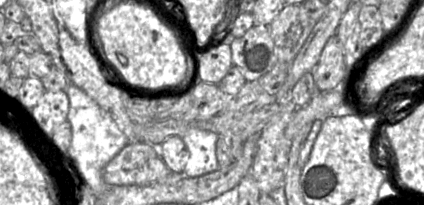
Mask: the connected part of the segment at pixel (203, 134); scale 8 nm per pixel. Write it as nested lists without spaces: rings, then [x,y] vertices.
[[[190,127],[181,138],[189,151],[184,176],[198,177],[219,169],[216,155],[218,134],[203,128]]]

